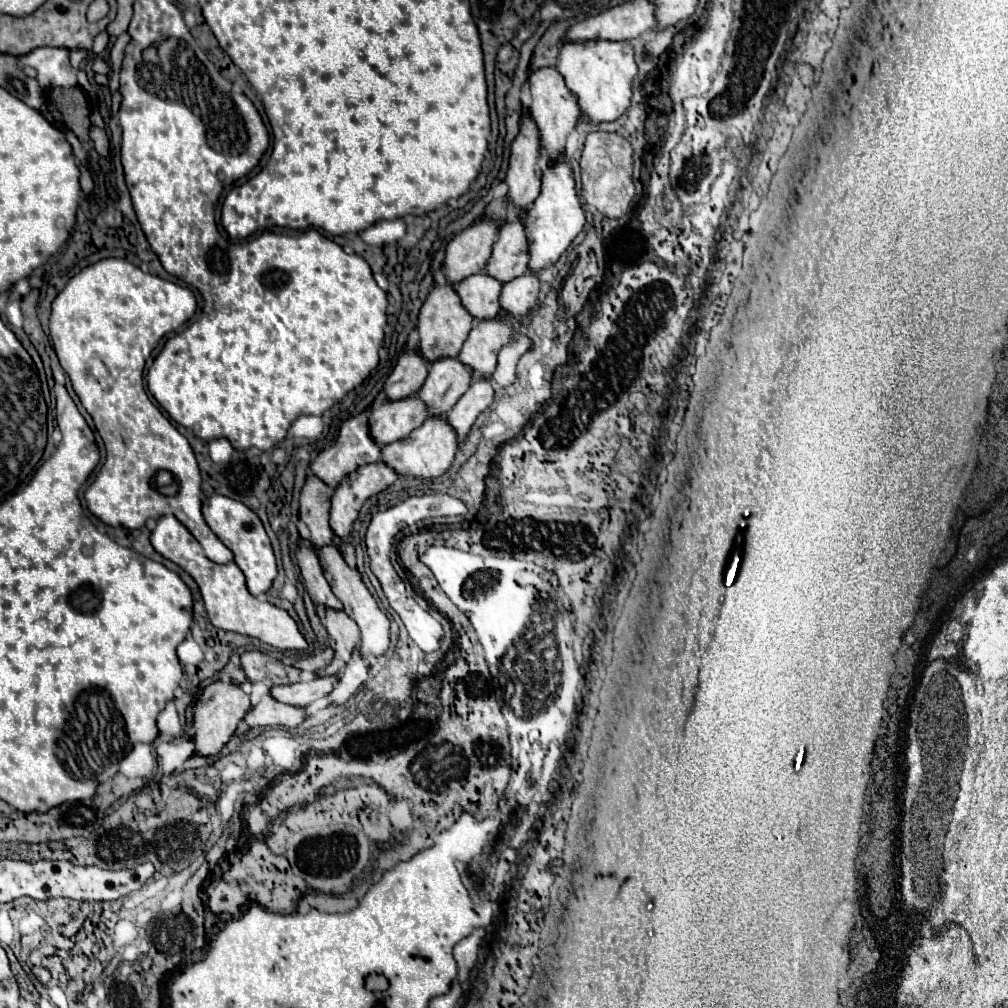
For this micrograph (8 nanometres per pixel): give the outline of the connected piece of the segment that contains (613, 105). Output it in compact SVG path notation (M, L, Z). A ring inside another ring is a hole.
M585 40L561 46L557 70L565 76L569 90L577 96L581 112L593 122L617 120L631 102L631 84L637 74L635 52L629 40Z

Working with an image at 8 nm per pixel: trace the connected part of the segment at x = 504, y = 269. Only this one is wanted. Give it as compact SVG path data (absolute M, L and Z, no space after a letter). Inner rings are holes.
M519 212L515 220L503 224L501 232L497 234L493 254L489 264L485 266L487 272L501 280L503 284L521 276L529 264L529 240L525 232L527 212Z

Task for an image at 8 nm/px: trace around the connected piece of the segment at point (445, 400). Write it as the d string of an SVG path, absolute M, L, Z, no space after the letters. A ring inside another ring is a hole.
M443 356L431 364L429 376L419 390L419 396L425 400L425 404L429 404L431 414L447 414L469 390L471 380L473 370L467 364L463 364L459 358Z

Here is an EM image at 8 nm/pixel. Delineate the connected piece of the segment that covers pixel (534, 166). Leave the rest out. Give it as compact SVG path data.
M521 110L519 134L511 144L511 162L507 172L509 198L517 210L529 210L539 196L543 168L541 132L529 110Z

